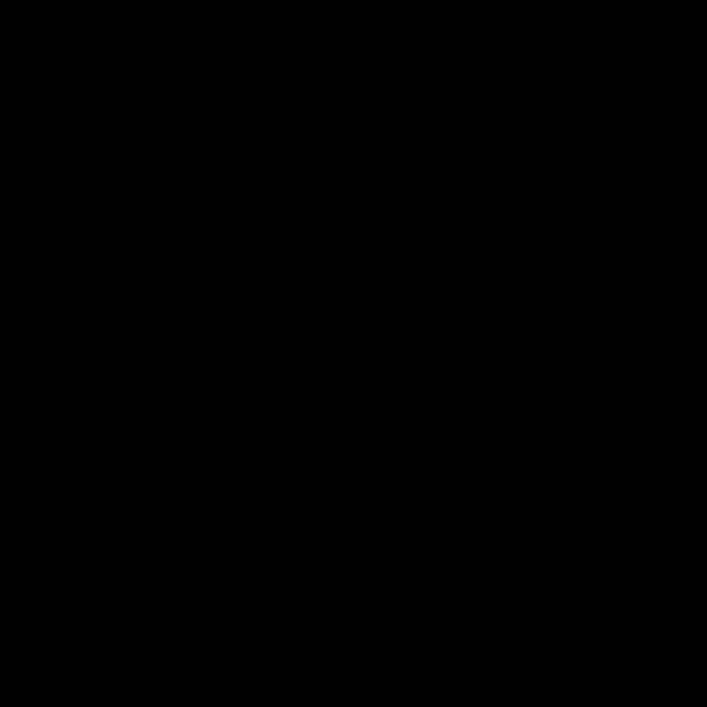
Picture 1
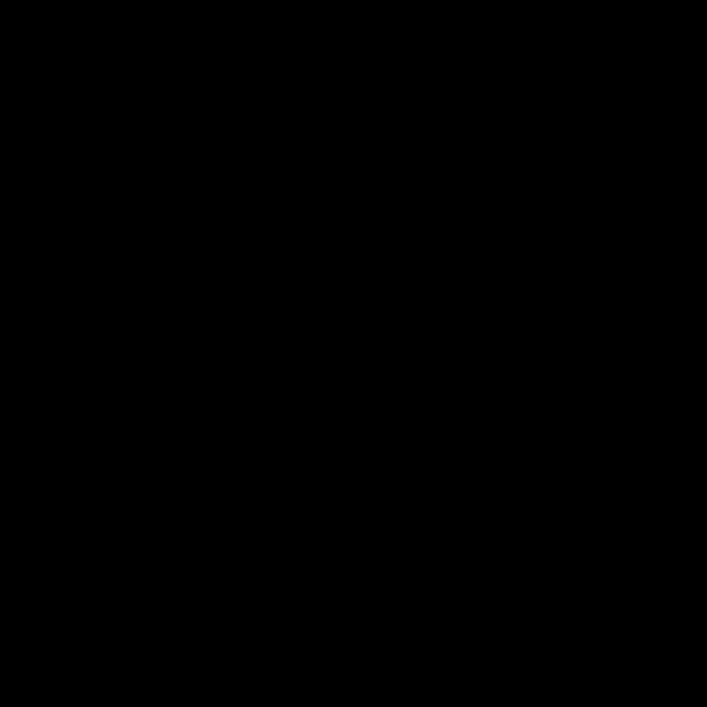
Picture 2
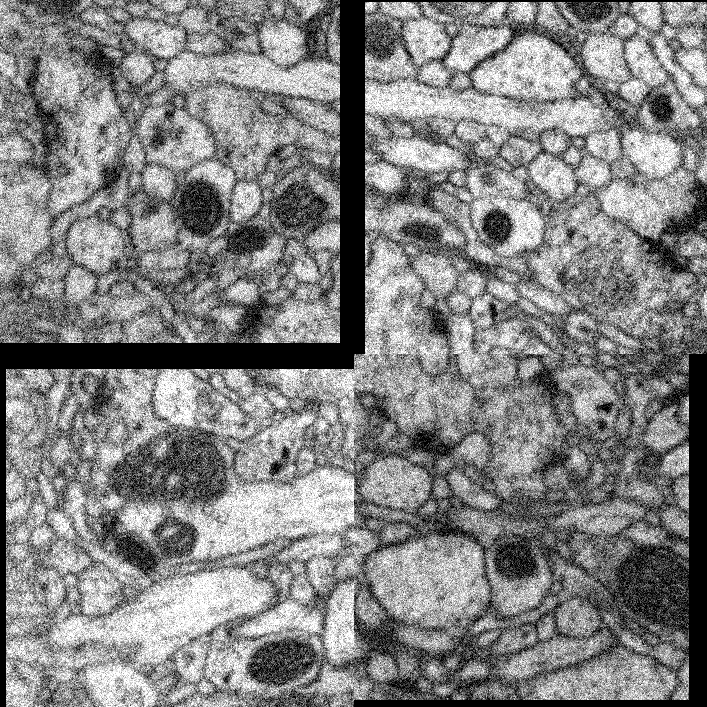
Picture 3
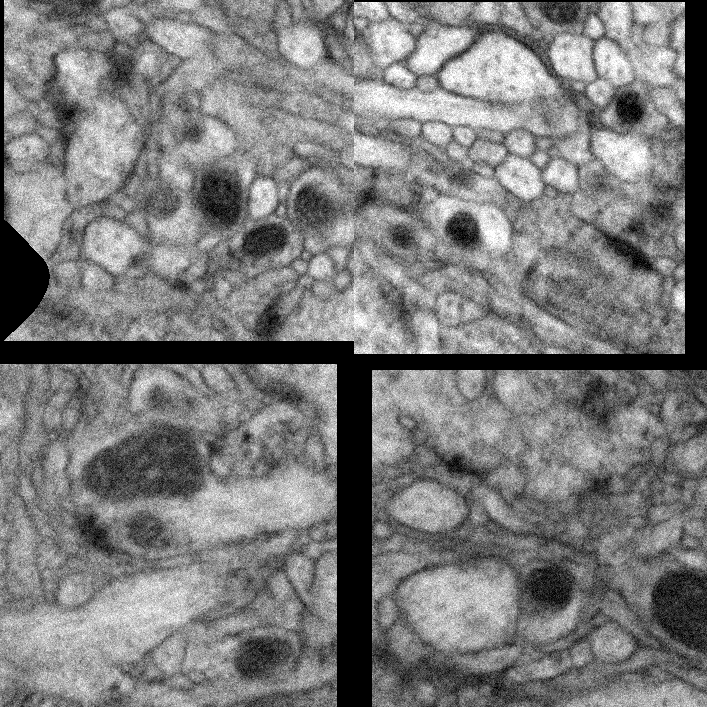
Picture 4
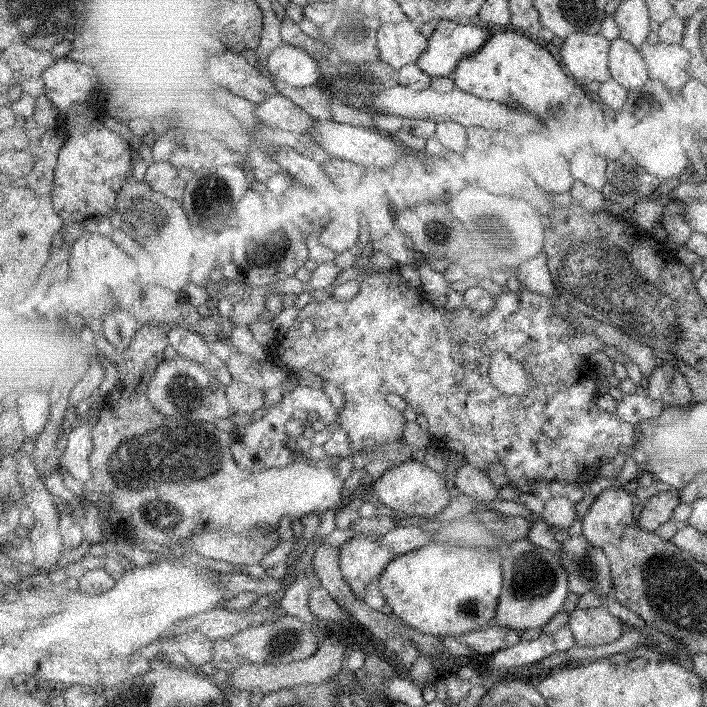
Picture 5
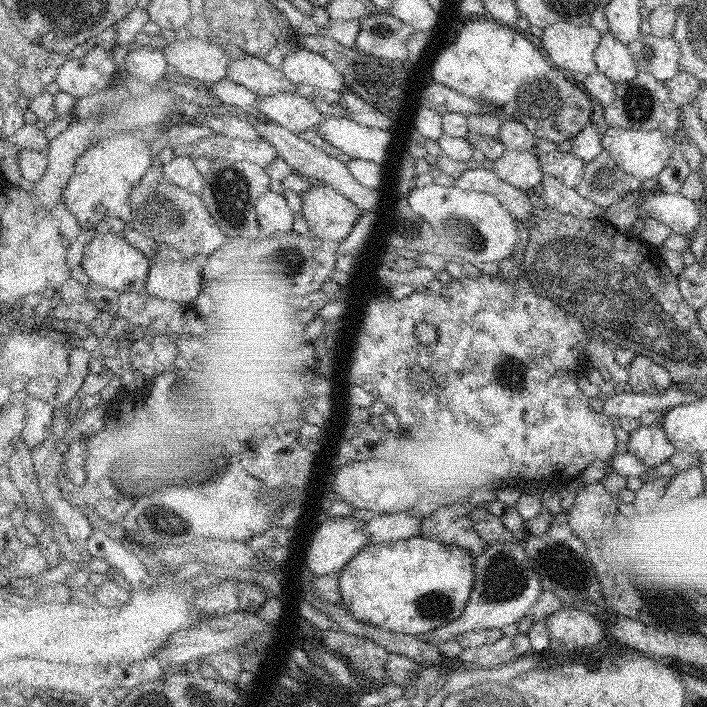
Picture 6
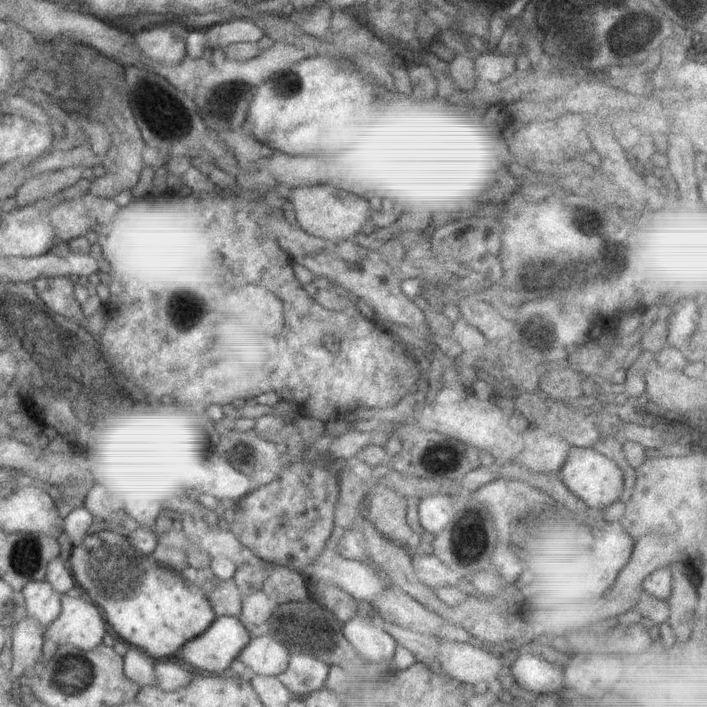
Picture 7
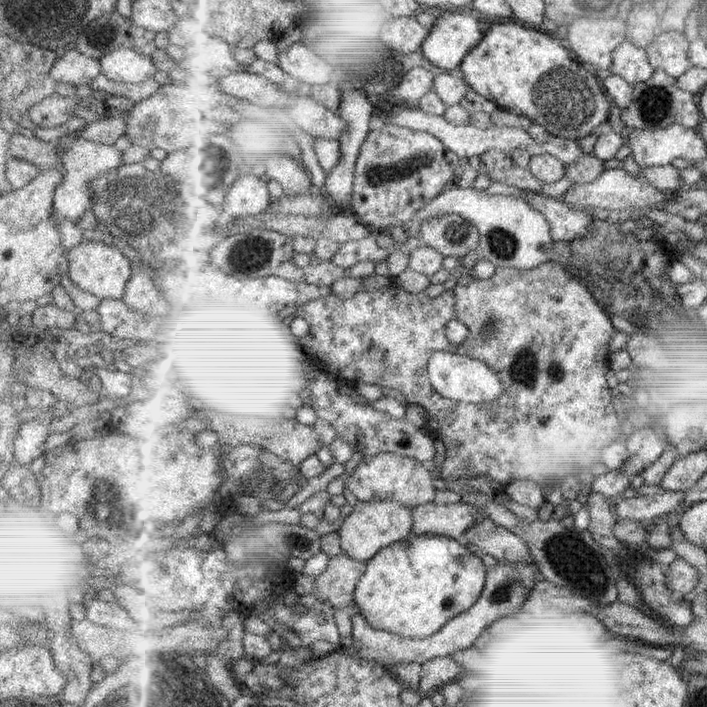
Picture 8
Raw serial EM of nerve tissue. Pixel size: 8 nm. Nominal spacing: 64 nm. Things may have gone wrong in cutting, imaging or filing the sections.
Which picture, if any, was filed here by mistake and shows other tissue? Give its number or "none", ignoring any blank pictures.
none

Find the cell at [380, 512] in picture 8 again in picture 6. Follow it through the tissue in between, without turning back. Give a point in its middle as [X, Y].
[328, 548]

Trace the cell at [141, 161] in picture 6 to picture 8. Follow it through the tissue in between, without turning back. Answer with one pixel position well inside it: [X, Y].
[84, 161]

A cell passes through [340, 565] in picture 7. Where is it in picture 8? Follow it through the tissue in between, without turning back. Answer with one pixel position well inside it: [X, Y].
[313, 117]

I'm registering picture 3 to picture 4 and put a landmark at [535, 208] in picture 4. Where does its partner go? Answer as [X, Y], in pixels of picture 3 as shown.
[568, 207]

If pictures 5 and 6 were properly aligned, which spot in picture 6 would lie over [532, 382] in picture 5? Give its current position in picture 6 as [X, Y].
[508, 379]

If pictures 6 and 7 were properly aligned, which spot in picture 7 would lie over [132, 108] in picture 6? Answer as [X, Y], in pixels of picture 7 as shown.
[551, 629]

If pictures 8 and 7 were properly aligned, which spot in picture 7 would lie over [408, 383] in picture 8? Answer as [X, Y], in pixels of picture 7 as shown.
[305, 310]

